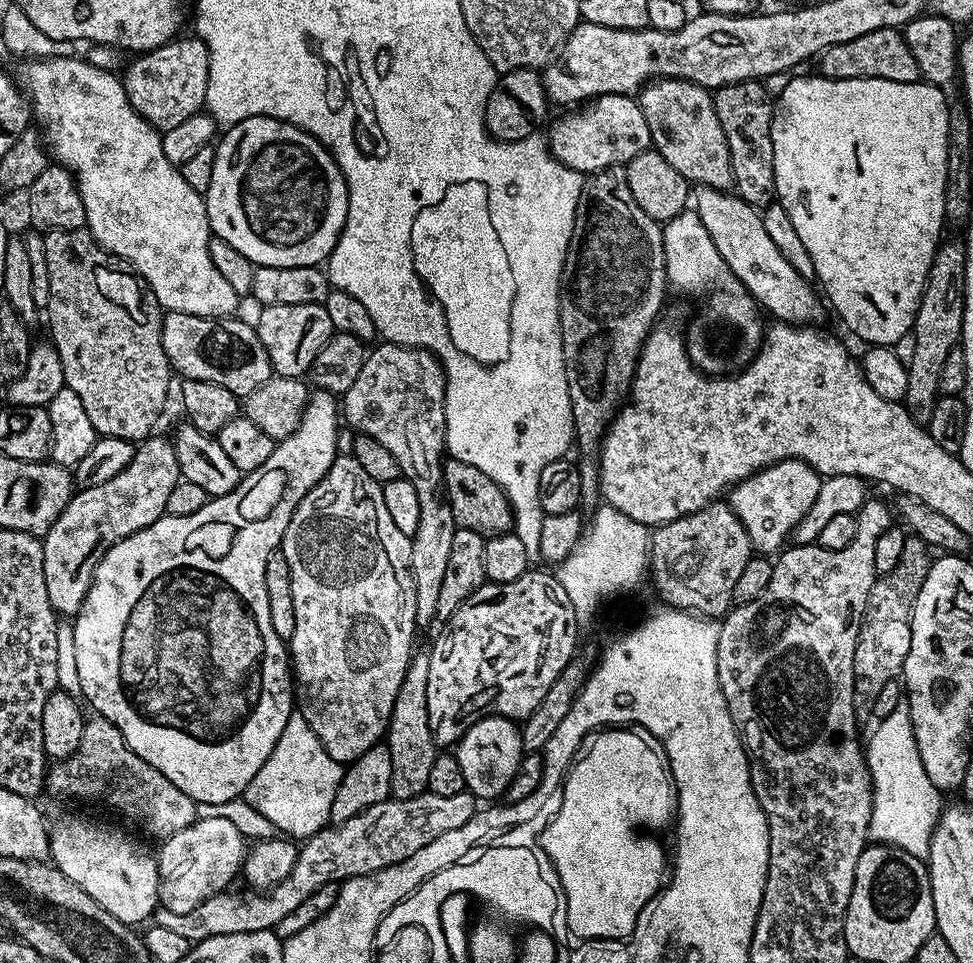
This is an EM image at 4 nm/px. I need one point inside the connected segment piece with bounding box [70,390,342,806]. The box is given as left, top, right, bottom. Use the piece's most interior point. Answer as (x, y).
(173, 642)

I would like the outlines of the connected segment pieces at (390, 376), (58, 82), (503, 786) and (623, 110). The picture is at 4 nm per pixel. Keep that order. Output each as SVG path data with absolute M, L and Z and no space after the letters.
M380 342L362 362L362 371L354 386L342 397L342 416L353 433L374 438L386 446L398 461L400 475L418 490L418 530L412 537L412 581L416 591L417 625L433 623L438 610L438 594L446 566L450 563L450 546L456 533L456 519L441 495L446 445L446 382L444 367L433 352L424 348L404 348L400 344Z
M76 56L32 58L25 64L28 65L18 75L19 83L30 101L35 123L41 124L51 159L76 177L82 204L86 206L86 227L92 237L131 266L155 294L161 309L195 316L231 317L238 298L208 253L210 229L204 197L188 185L179 167L166 158L158 129L130 106L123 79L116 72L98 70L98 66Z
M481 716L478 722L474 722L474 726L470 726L470 730L466 730L464 737L456 741L454 754L458 758L458 766L462 766L464 787L477 801L494 800L496 794L507 792L520 760L526 755L517 721L507 720L504 716Z
M597 96L591 102L565 112L568 113L552 128L550 152L561 164L576 172L591 174L615 164L627 165L636 155L652 148L646 114L642 114L639 99L632 96Z

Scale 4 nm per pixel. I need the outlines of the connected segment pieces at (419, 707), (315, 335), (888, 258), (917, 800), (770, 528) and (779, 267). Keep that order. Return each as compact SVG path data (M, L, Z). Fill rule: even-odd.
M417 651L408 661L408 669L402 678L402 686L398 686L398 698L394 698L394 710L392 717L388 719L386 743L390 750L390 790L391 799L413 799L415 796L428 792L430 782L430 766L438 755L438 745L432 737L430 722L428 721L428 707L426 706L426 682L430 682L430 655L427 651Z
M303 304L302 306L270 306L259 309L260 317L254 320L254 327L266 354L270 354L272 371L277 376L303 377L318 358L318 350L334 331L330 314L326 314L323 304Z
M813 74L813 76L793 75L790 86L786 86L786 90L782 90L775 97L772 106L772 141L774 142L774 182L776 183L776 194L778 203L786 210L786 214L790 214L790 222L794 222L794 230L798 230L798 238L802 238L802 243L805 244L806 250L810 253L811 260L814 261L814 270L816 271L816 280L819 287L824 287L823 295L826 297L827 303L834 311L840 315L840 320L857 336L860 340L865 340L865 345L868 346L896 346L899 345L903 336L909 335L912 330L912 323L916 317L916 311L920 305L920 299L924 293L924 283L928 277L928 271L932 265L932 259L937 248L942 243L942 235L940 231L946 227L946 219L944 214L944 195L946 194L946 160L947 160L947 118L948 108L950 105L949 98L944 97L945 89L935 84L927 82L890 82L886 78L842 78L835 80L829 76Z
M907 703L894 706L894 714L875 725L872 737L866 740L868 772L872 775L872 821L868 826L869 837L877 844L889 844L906 850L906 854L927 857L932 835L941 811L941 793L930 782L926 766L922 766L922 754L918 754L918 742L914 738L914 726L908 718Z
M783 460L756 472L753 476L747 476L741 484L731 489L730 506L742 522L757 553L776 554L789 543L806 510L814 506L821 479L820 473L814 471L806 462Z
M701 184L694 192L694 211L698 218L702 218L702 226L706 226L710 238L714 238L714 246L718 246L722 262L726 262L740 285L756 299L767 315L769 312L776 316L772 318L777 321L797 326L812 326L820 322L816 320L823 318L824 308L826 312L825 301L810 281L802 278L802 274L798 274L798 270L794 270L794 266L782 258L778 246L770 242L761 209L747 204L741 196L731 191Z

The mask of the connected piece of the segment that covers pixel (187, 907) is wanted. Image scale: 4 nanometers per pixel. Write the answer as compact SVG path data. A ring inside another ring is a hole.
M228 816L197 818L186 830L169 836L159 845L158 874L160 875L159 903L174 914L190 914L202 902L225 891L232 879L242 872L246 843L240 828Z

